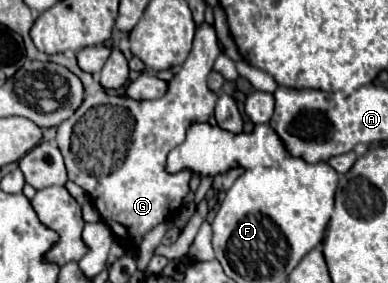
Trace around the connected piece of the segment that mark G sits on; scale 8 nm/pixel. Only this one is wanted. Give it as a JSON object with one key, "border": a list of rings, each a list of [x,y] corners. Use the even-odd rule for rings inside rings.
{"border":[[[202,23],[188,59],[168,81],[168,89],[160,99],[134,101],[96,91],[86,95],[84,103],[56,131],[68,179],[90,195],[92,205],[116,237],[120,237],[120,227],[124,227],[130,237],[130,241],[124,241],[128,253],[136,251],[150,229],[172,221],[190,191],[192,173],[188,169],[168,173],[166,157],[176,145],[184,143],[192,123],[206,123],[212,117],[218,97],[208,89],[208,77],[218,55],[216,31]]]}

